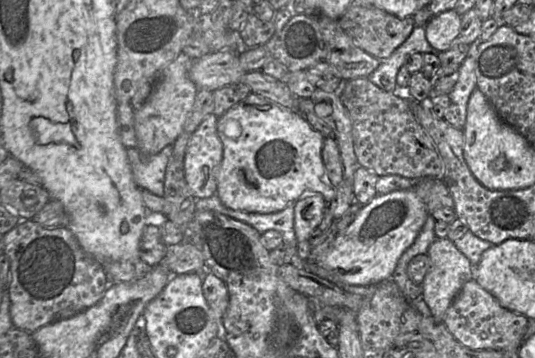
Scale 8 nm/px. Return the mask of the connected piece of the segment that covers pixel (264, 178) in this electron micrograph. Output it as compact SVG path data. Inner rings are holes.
M250 93L217 120L217 134L223 146L218 171L217 191L221 203L230 209L262 214L283 210L307 193L319 193L327 205L336 193L328 181L322 160L325 137L313 129L298 111L285 109L274 102Z

